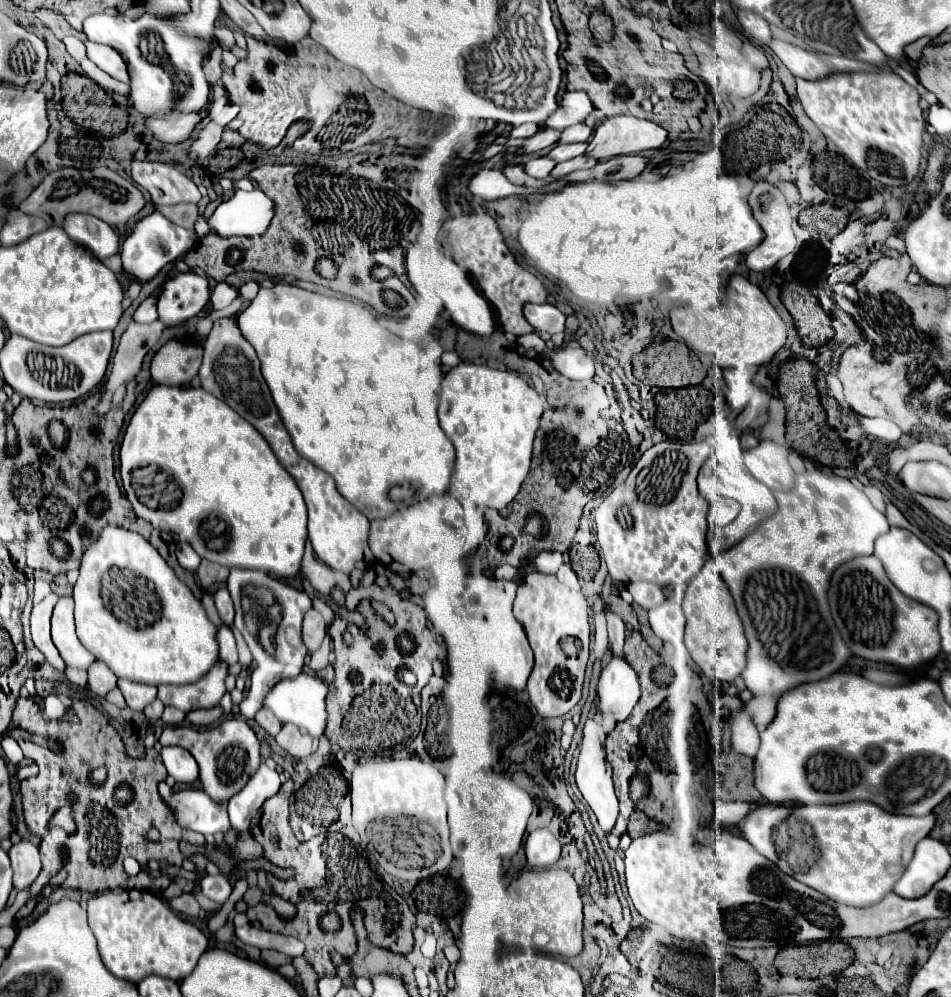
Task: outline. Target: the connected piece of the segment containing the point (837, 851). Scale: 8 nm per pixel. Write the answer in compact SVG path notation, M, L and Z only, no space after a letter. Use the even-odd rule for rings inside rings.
M847 802L839 806L775 806L775 808L755 808L747 814L747 822L741 834L767 858L771 858L783 870L783 858L775 850L775 826L787 822L787 818L799 818L811 826L815 842L819 842L819 862L811 870L791 870L793 878L799 882L827 894L833 902L843 902L847 906L873 906L881 902L889 892L893 892L895 882L907 870L913 858L915 846L923 840L935 826L935 816L895 816L871 802Z

